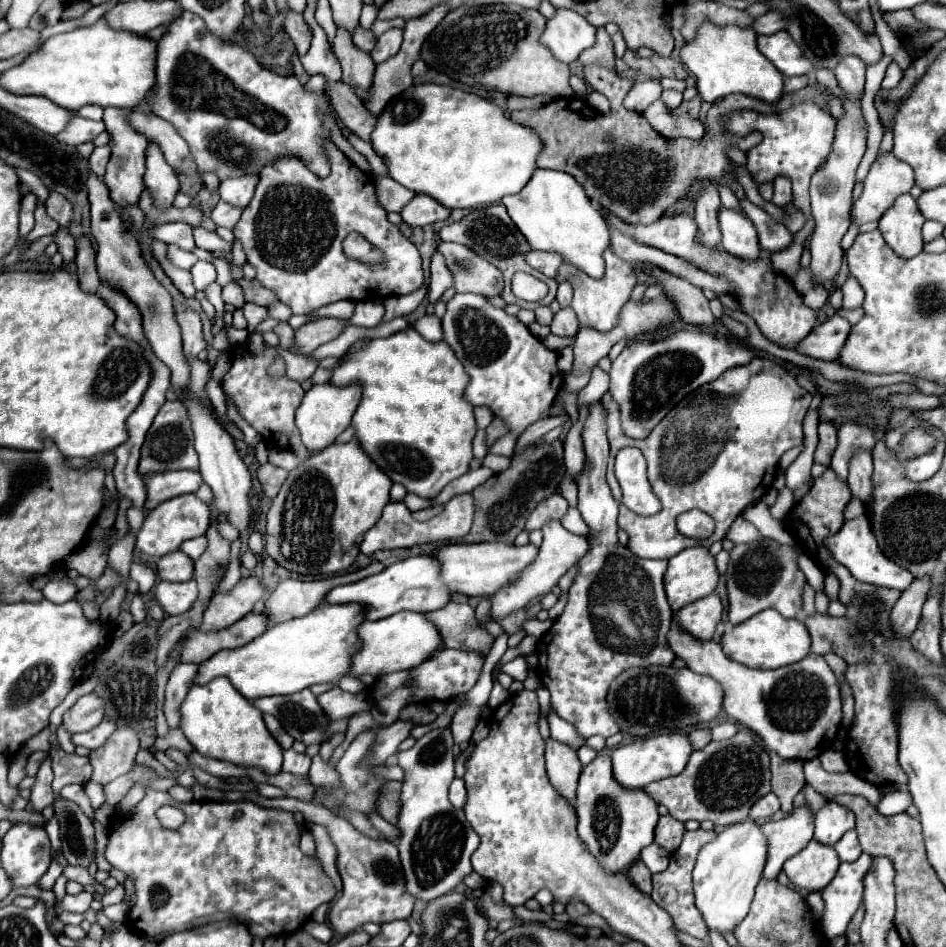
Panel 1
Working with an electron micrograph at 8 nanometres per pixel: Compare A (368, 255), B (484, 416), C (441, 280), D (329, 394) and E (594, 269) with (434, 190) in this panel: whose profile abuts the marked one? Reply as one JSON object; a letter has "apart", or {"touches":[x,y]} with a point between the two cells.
{"A":"apart","B":"apart","C":"apart","D":"apart","E":{"touches":[521,188]}}

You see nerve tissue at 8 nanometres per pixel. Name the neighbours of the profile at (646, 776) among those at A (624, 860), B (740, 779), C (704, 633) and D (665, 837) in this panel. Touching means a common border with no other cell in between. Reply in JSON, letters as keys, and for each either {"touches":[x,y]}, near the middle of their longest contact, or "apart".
{"A":{"touches":[616,779]},"B":{"touches":[672,775]},"C":"apart","D":"apart"}

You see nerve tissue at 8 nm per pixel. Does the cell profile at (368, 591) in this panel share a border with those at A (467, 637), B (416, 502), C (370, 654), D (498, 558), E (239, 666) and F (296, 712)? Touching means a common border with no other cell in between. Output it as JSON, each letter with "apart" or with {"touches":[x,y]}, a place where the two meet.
{"A":{"touches":[438,607]},"B":"apart","C":{"touches":[394,614]},"D":{"touches":[440,575]},"E":{"touches":[346,603]},"F":"apart"}

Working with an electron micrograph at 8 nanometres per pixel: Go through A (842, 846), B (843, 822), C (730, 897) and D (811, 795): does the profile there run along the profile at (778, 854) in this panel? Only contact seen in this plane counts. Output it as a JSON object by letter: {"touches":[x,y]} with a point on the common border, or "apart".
{"A":"apart","B":{"touches":[813,826]},"C":{"touches":[766,851]},"D":{"touches":[809,808]}}

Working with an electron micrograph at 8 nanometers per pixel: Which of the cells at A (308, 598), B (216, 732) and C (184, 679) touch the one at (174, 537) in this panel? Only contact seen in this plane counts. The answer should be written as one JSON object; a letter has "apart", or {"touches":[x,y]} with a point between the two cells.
{"A":"apart","B":"apart","C":"apart"}

